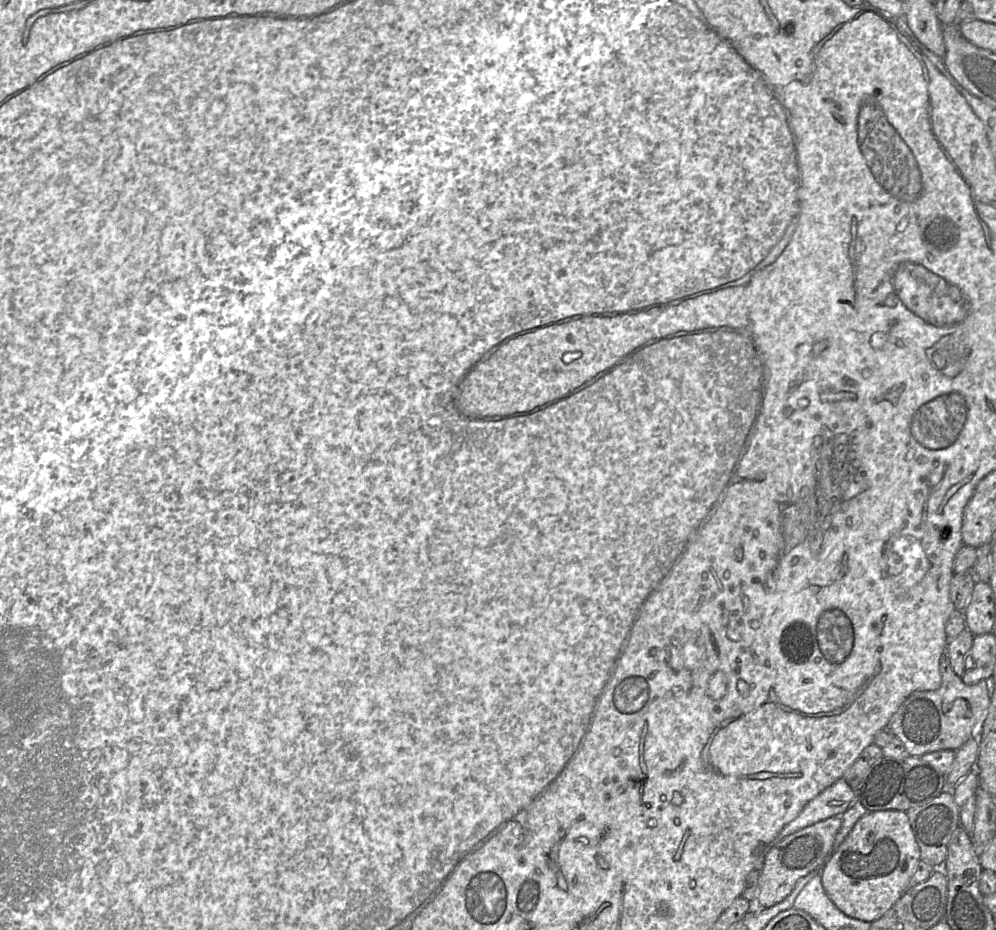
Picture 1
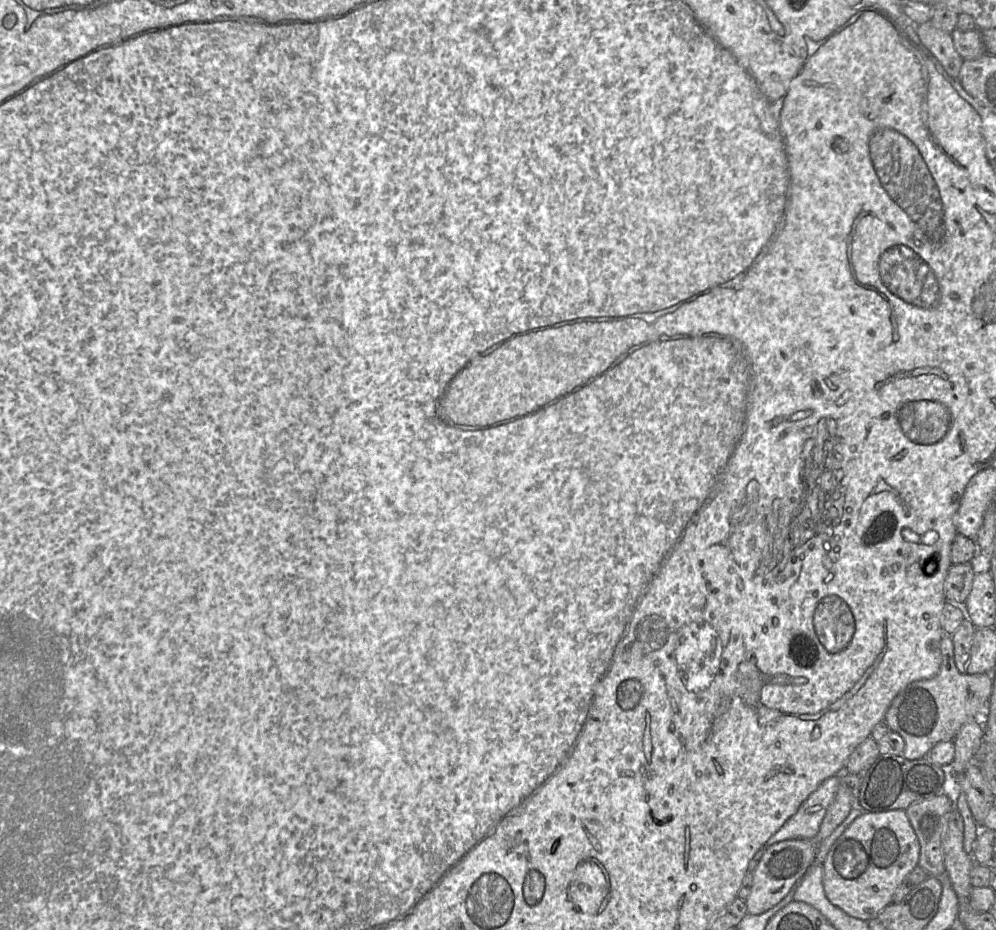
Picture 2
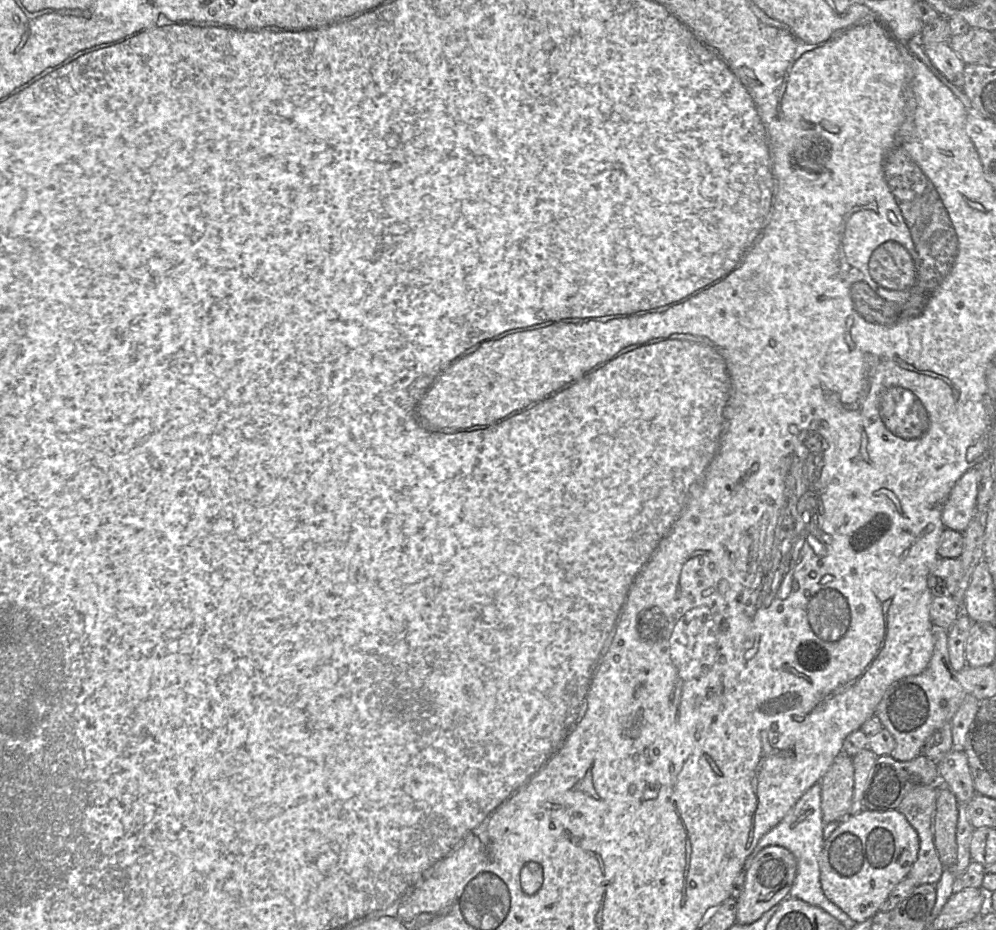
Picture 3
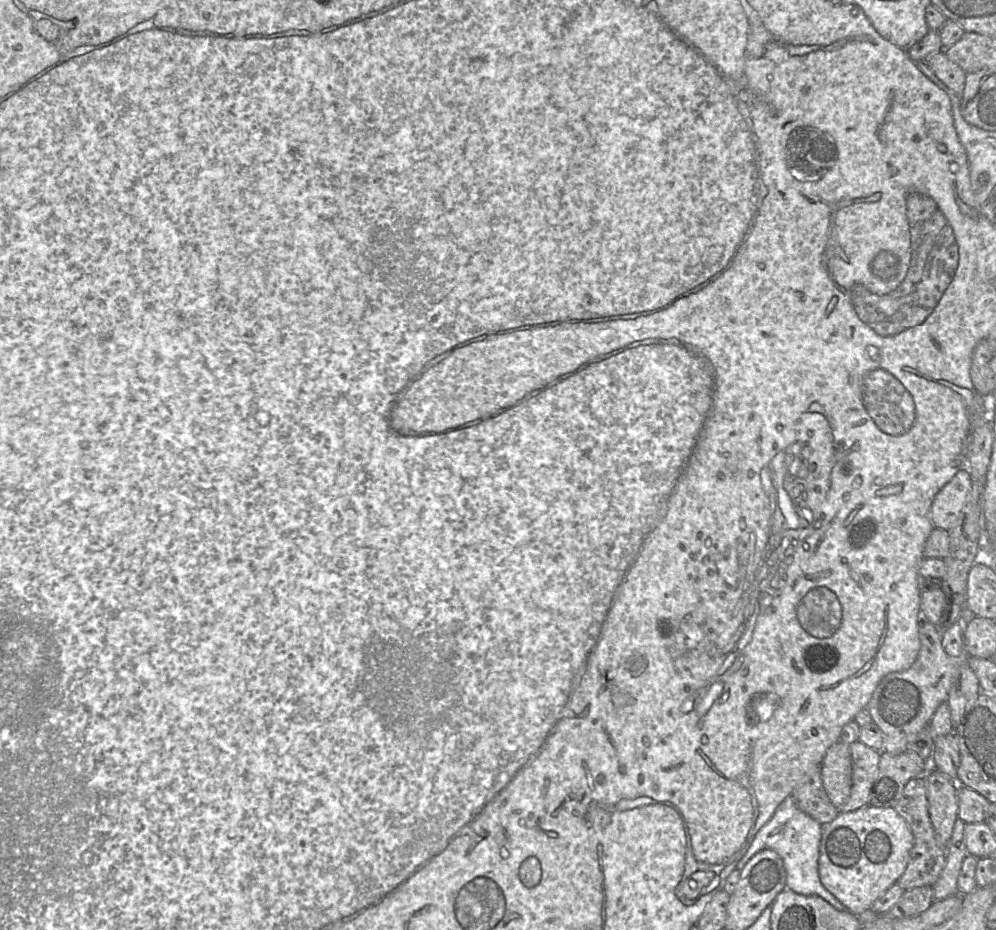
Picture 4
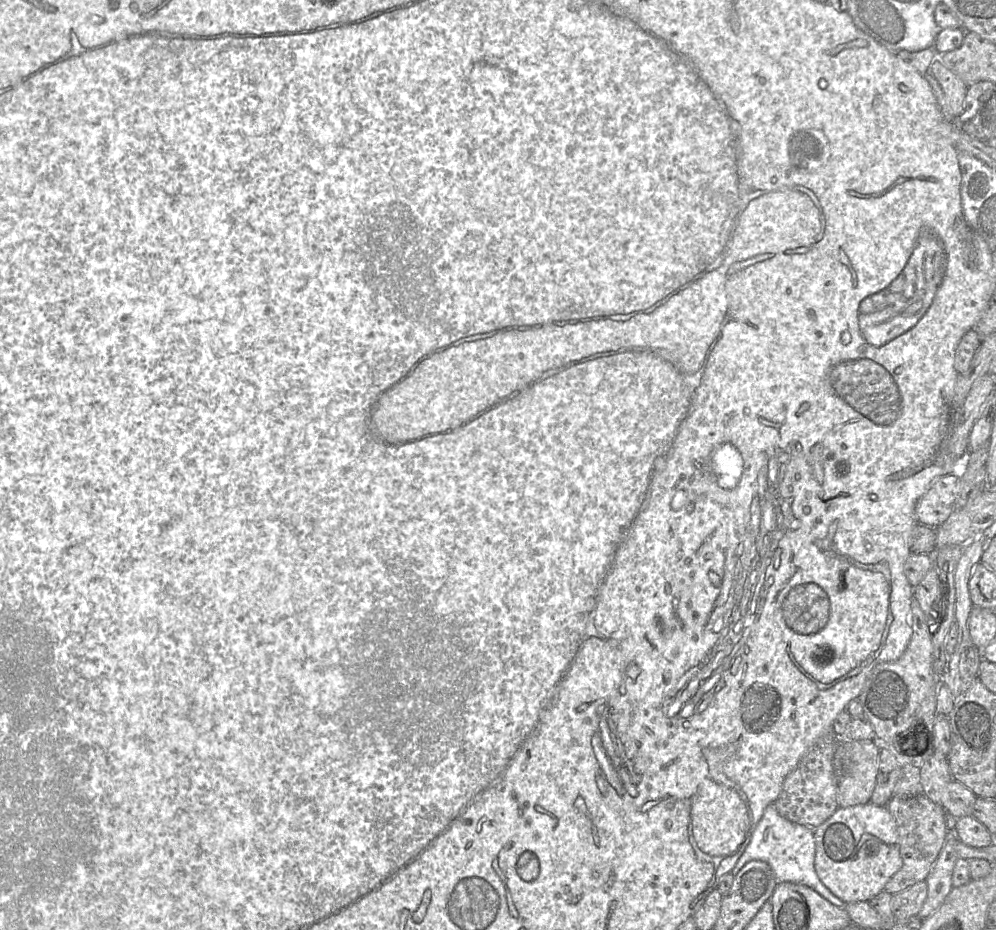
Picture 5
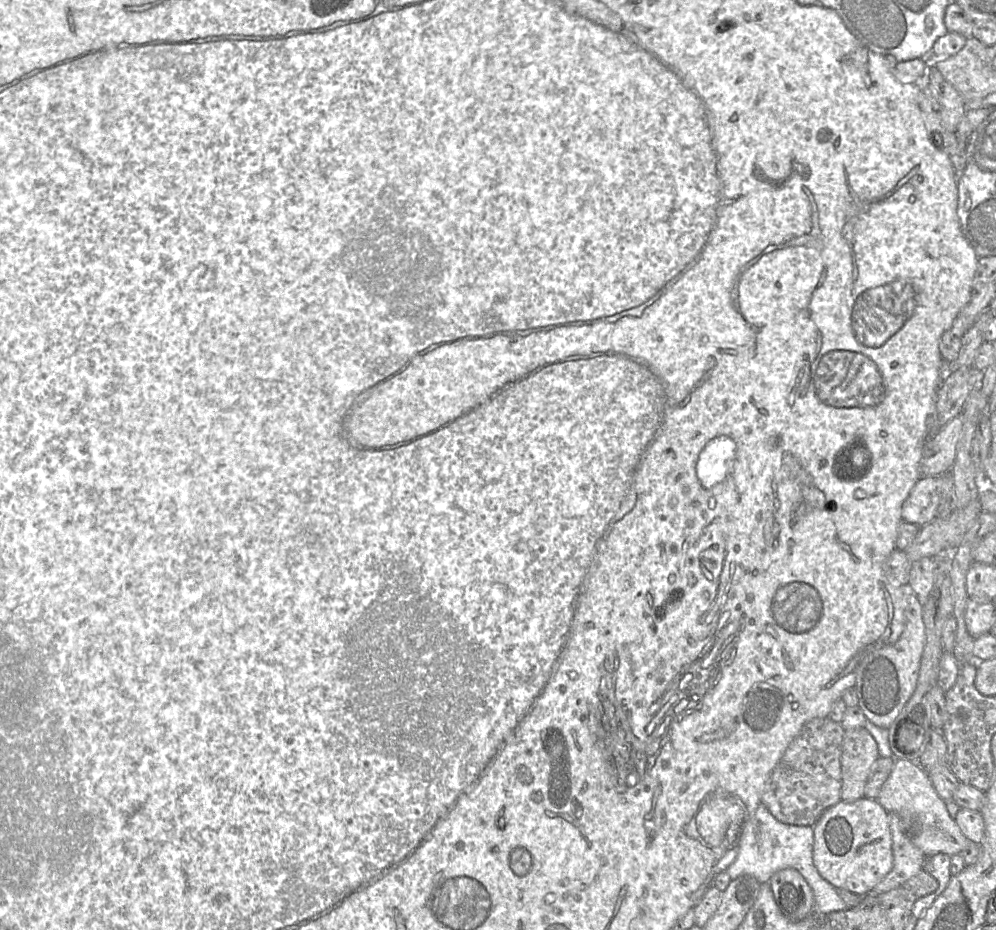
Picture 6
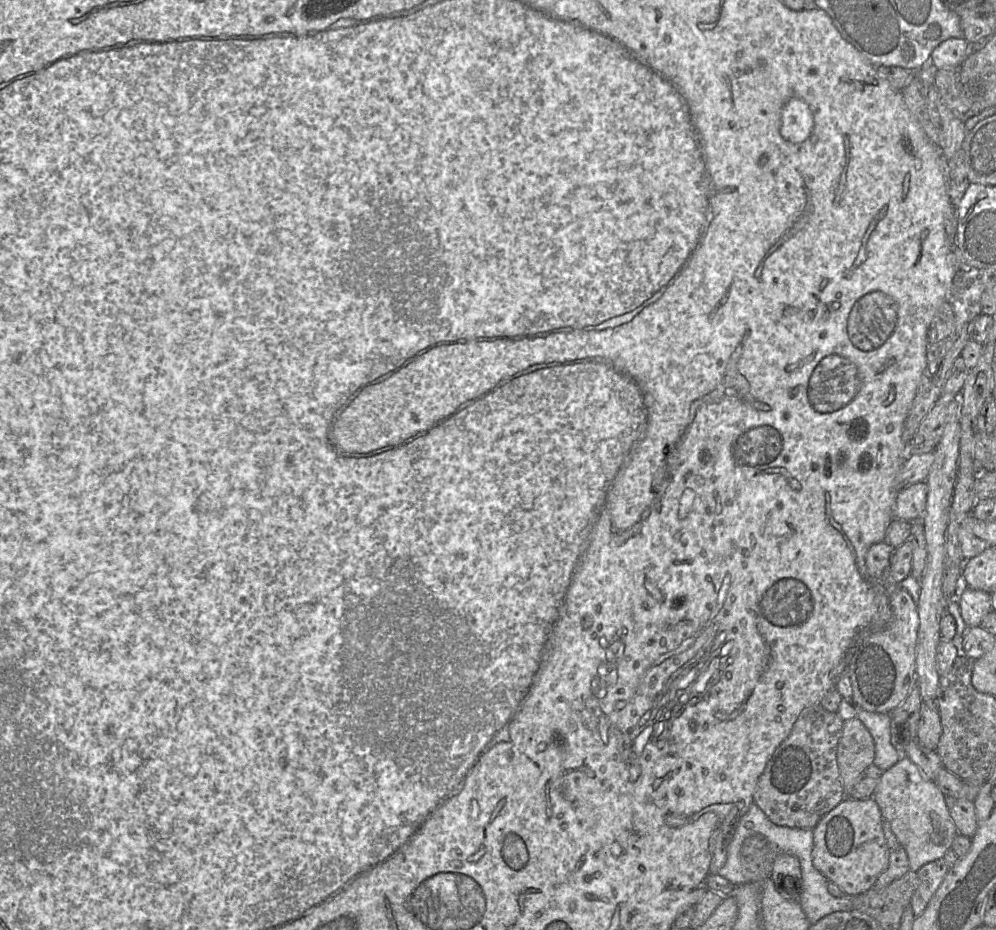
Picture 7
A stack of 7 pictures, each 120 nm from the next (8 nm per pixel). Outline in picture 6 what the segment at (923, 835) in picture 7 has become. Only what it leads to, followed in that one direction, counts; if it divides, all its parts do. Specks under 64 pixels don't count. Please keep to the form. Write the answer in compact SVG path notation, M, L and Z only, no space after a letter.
M896 759L892 771L884 782L876 799L887 811L911 819L911 839L926 857L938 853L949 856L960 854L970 842L949 815L945 802L934 789L928 773L917 762Z

